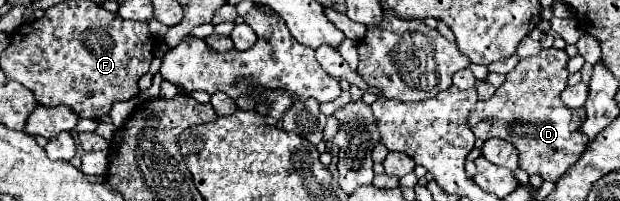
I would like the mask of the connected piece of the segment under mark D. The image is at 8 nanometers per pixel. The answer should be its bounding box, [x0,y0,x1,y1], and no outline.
[470,49,586,181]

